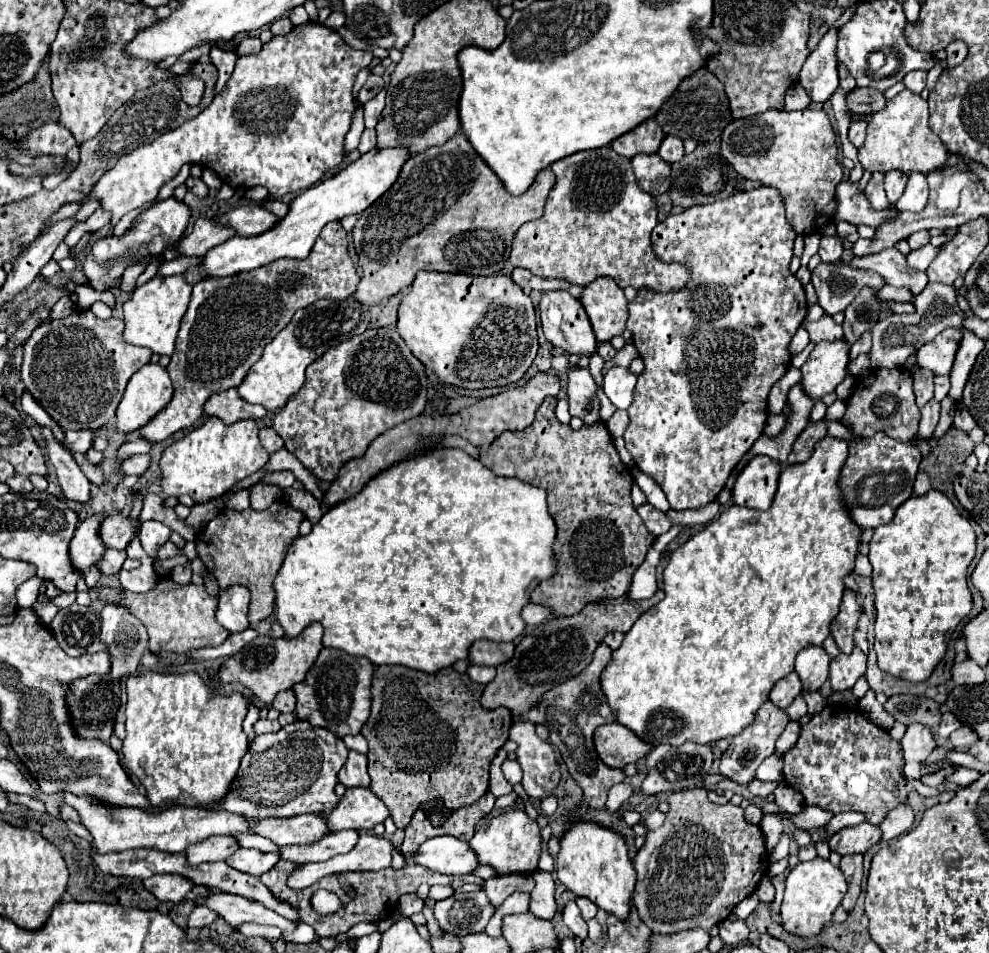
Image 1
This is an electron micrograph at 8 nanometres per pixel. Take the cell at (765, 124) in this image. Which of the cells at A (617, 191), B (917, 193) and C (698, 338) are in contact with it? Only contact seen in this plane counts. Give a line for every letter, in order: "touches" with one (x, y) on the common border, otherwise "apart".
A: apart
B: apart
C: touches (784, 207)

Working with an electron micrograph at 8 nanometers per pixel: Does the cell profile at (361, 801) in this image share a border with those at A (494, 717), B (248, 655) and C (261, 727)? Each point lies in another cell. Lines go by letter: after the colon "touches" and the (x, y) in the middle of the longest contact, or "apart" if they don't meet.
A: touches (380, 799)
B: apart
C: apart

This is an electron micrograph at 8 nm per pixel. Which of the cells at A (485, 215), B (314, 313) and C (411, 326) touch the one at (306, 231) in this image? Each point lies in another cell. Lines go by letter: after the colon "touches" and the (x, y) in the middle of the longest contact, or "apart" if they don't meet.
A: touches (388, 188)
B: apart
C: apart

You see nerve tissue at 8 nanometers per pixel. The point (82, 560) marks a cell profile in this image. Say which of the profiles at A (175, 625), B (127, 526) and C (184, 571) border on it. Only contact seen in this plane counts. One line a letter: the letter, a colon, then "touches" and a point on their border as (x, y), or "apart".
A: apart
B: touches (98, 534)
C: apart

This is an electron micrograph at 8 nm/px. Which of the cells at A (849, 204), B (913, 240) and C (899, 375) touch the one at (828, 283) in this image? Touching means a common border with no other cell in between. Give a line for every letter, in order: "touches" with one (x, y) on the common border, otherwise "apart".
A: apart
B: apart
C: apart

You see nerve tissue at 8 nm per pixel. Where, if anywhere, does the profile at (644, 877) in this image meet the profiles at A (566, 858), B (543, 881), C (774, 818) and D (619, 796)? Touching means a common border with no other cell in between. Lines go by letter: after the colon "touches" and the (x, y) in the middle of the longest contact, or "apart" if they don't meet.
A: touches (635, 882)
B: apart
C: touches (764, 837)
D: apart

